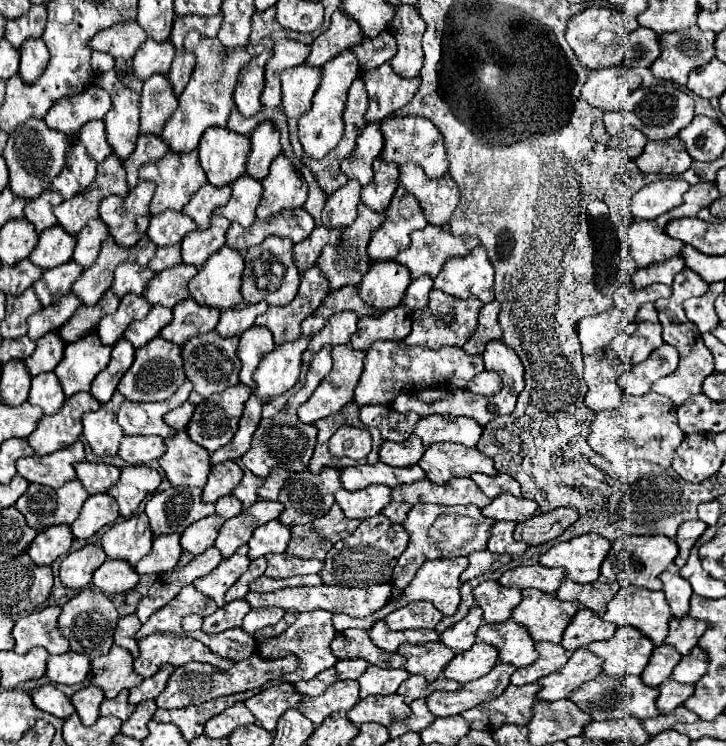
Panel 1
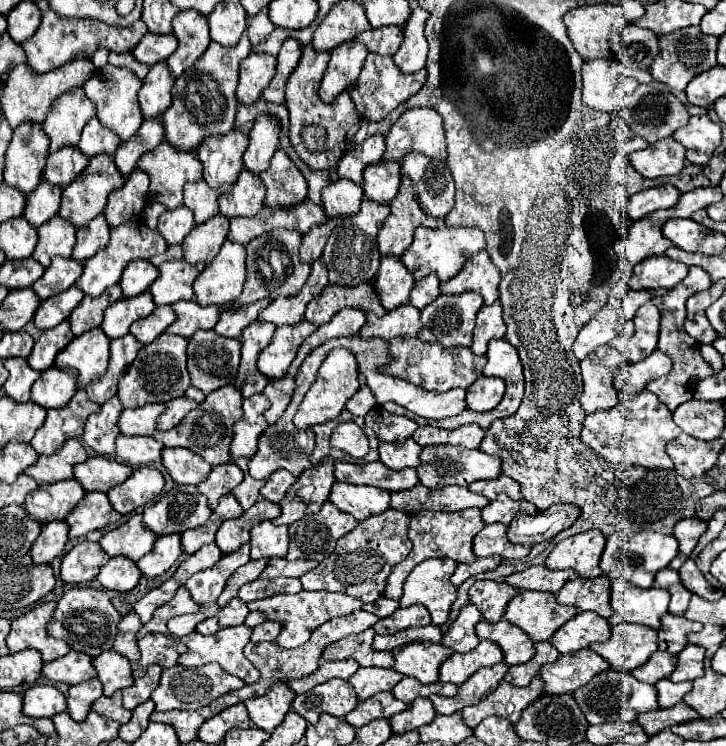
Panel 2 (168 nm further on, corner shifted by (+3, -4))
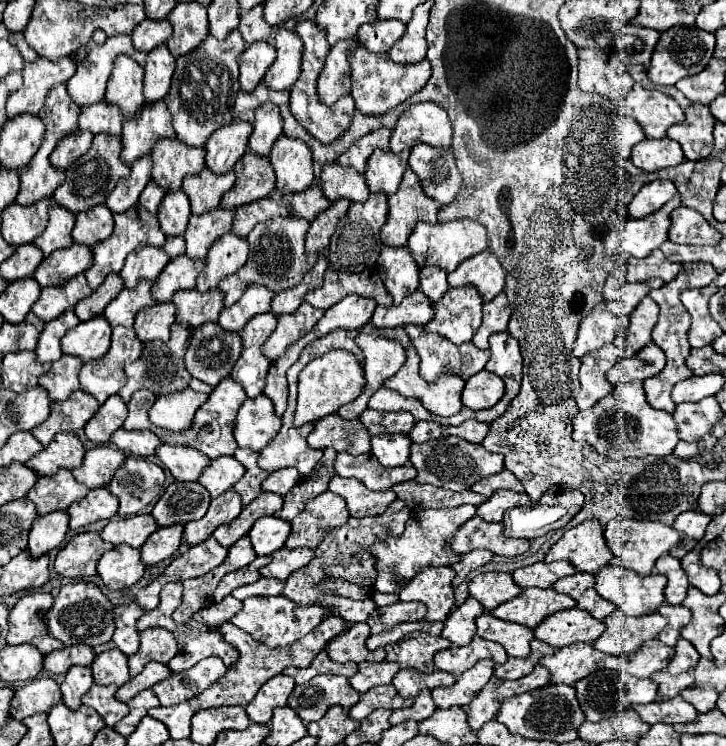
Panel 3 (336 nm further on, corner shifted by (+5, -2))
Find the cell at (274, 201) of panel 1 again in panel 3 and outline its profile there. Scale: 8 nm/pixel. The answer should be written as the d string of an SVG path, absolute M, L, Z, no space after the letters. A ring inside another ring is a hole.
M280 135L268 159L276 173L276 189L282 195L306 191L314 181L310 149L300 139Z

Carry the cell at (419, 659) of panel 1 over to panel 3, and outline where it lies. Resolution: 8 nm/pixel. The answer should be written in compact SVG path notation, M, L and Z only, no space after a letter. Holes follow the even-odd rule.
M414 633L408 639L402 639L398 647L396 643L388 645L386 659L398 663L400 667L412 667L422 673L432 673L434 671L432 657L446 647L452 647L452 643L444 637L432 637L430 633Z

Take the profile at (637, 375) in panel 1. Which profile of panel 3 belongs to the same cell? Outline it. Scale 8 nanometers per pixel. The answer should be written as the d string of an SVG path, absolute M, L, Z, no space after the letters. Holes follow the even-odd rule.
M650 343L646 345L642 351L638 351L638 355L630 357L630 359L620 359L606 375L606 379L610 381L612 387L618 387L620 383L628 383L628 381L644 381L656 373L660 373L666 365L666 355L664 351Z

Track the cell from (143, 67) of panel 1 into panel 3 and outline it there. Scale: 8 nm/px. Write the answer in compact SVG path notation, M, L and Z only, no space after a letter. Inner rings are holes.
M146 19L146 21L142 21L142 23L132 31L132 43L134 43L134 47L136 47L138 51L148 53L148 51L156 49L158 45L166 43L166 41L170 39L170 35L172 35L172 25L170 25L170 21L158 23L158 21Z

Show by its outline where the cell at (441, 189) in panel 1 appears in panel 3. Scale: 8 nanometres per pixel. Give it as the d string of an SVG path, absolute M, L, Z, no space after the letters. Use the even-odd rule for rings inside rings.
M416 145L410 151L408 167L418 175L424 193L440 205L452 203L460 189L462 177L454 165L454 155L450 149L434 149L430 145Z

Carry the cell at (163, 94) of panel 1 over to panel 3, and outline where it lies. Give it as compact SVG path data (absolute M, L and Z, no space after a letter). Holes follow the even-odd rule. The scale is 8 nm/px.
M166 45L156 47L154 51L148 53L146 59L146 75L144 75L144 97L146 103L156 103L160 99L166 97L168 89L170 89L170 79L174 73L174 57L170 55L170 51L166 49Z

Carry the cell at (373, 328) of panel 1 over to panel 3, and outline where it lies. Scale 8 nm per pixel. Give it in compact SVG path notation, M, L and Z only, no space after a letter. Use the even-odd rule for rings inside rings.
M414 291L406 295L406 299L400 305L392 307L376 307L372 315L374 327L404 327L408 323L424 327L434 315L432 303L420 293Z

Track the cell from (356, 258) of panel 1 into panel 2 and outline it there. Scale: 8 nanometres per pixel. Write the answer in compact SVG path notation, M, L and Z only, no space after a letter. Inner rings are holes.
M364 199L362 207L356 215L344 217L342 225L334 227L330 239L324 247L324 253L322 253L322 261L328 265L330 283L354 287L358 283L372 281L376 277L376 271L380 265L380 251L376 249L376 237L378 237L378 231L382 227L384 219L388 217L388 213L390 213L388 205L376 205L374 201Z

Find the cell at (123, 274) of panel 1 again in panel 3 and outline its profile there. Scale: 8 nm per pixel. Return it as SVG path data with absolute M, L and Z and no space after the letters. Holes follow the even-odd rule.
M142 247L126 257L120 277L124 279L126 287L136 287L142 279L156 281L168 261L170 257L160 247Z

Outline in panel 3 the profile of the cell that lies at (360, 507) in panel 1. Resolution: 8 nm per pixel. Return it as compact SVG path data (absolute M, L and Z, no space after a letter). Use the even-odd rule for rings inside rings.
M334 475L330 479L330 487L328 489L332 493L338 493L340 497L344 497L352 517L380 515L396 499L392 489L376 493L376 491L370 491L368 487L364 487L362 483L354 481L354 479L342 479L338 475Z

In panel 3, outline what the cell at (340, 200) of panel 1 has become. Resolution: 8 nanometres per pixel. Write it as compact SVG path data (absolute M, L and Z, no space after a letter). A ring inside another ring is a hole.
M330 163L322 169L322 191L330 201L348 199L352 203L362 203L368 199L370 191L364 175L356 173L350 167L342 167L338 163Z

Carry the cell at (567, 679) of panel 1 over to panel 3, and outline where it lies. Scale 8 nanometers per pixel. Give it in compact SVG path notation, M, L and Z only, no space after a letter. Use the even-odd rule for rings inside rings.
M572 643L540 661L550 671L550 683L574 685L598 669L626 669L626 657L604 655L586 643Z

